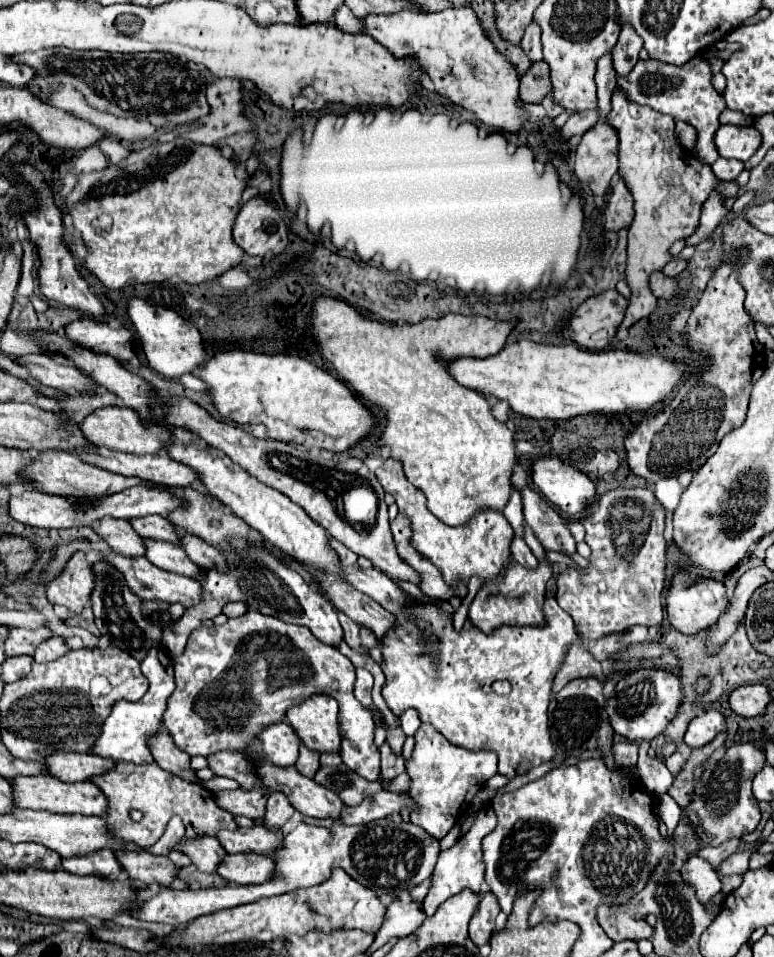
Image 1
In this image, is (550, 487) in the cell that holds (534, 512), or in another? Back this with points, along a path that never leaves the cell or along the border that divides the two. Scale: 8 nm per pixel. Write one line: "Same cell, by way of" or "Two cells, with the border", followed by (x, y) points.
Two cells, with the border (531, 484), (554, 508), (558, 509), (565, 516)

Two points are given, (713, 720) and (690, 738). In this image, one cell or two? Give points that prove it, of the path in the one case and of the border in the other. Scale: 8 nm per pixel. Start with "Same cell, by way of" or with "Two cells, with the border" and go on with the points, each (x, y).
Same cell, by way of (702, 728)

